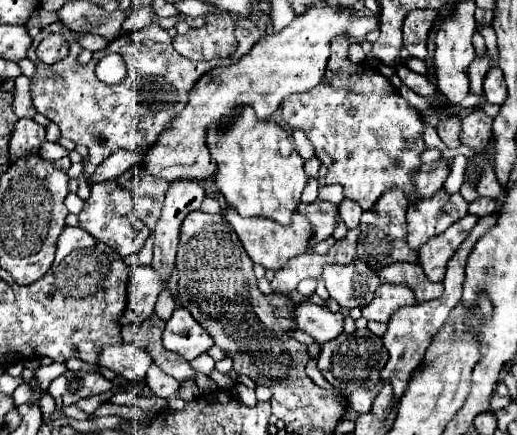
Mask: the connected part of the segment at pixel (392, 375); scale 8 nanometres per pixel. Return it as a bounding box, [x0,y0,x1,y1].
[380,216,496,402]

